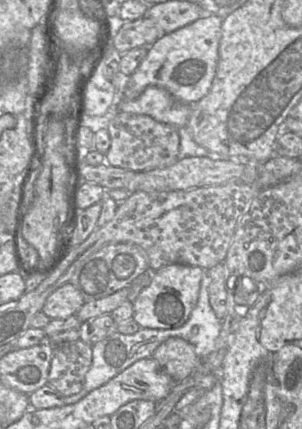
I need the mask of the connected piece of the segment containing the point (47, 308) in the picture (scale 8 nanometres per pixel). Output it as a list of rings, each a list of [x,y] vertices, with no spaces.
[[[69,282],[56,289],[45,301],[42,312],[53,319],[76,315],[84,304],[81,293]]]

